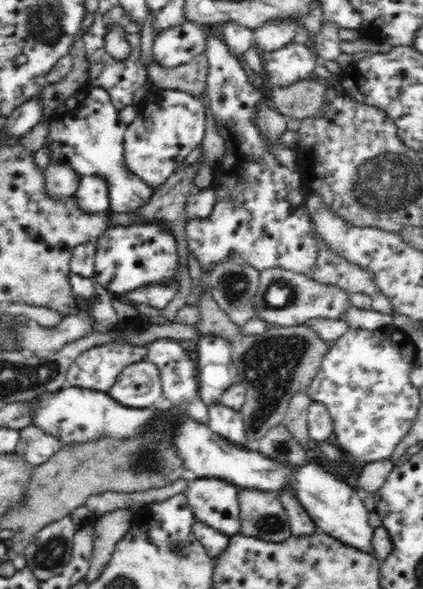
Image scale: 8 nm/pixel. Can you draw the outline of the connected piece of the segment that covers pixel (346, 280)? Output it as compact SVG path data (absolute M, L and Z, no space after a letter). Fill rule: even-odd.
M314 226L312 233L316 240L315 268L308 272L309 277L316 282L342 288L348 293L360 293L370 297L374 311L383 314L393 312L390 299L384 297L380 289L376 288L372 272L348 262L343 256L332 251L316 230Z

